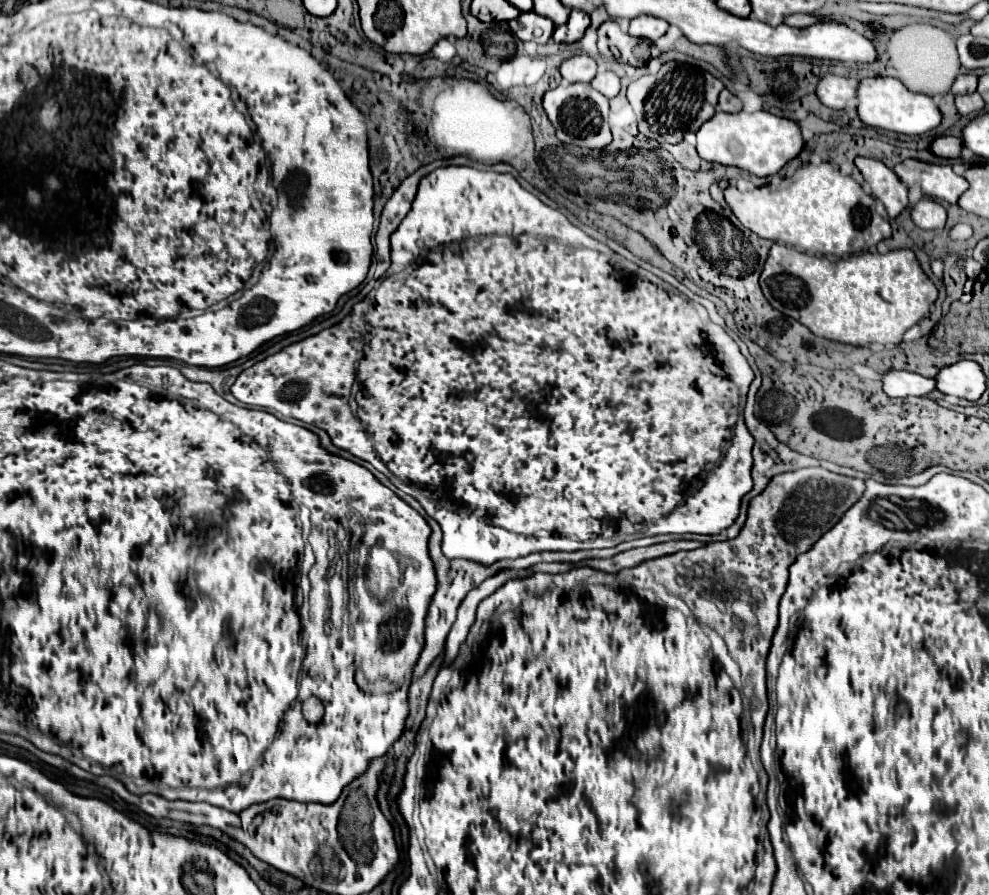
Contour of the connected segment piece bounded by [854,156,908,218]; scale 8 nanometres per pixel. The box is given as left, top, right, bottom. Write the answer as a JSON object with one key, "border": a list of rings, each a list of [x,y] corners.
{"border":[[[858,156],[854,164],[864,176],[864,180],[870,184],[872,196],[882,200],[890,218],[896,218],[908,206],[908,188],[884,162],[876,158]]]}

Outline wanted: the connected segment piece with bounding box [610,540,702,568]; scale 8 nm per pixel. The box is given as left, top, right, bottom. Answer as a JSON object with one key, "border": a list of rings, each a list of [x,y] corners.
{"border":[[[676,540],[676,542],[666,542],[666,544],[654,544],[654,546],[646,546],[646,548],[632,548],[626,552],[620,552],[618,556],[612,556],[610,560],[620,566],[620,568],[632,568],[644,560],[652,560],[658,556],[666,556],[678,550],[692,550],[702,546],[700,542],[686,542],[686,540]]]}

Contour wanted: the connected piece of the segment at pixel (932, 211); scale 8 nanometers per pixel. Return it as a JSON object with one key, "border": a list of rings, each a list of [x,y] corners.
{"border":[[[922,196],[914,206],[912,206],[912,220],[920,228],[936,228],[936,224],[946,224],[946,208],[932,200],[930,196]]]}

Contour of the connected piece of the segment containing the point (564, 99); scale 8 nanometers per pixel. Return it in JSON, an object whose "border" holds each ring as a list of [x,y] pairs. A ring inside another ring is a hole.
{"border":[[[600,72],[592,80],[592,86],[590,84],[560,84],[558,88],[548,90],[544,94],[542,106],[552,126],[556,128],[556,138],[560,142],[588,148],[588,150],[604,150],[612,142],[612,132],[608,126],[608,116],[610,116],[608,98],[614,98],[620,92],[620,78],[614,72]]]}

